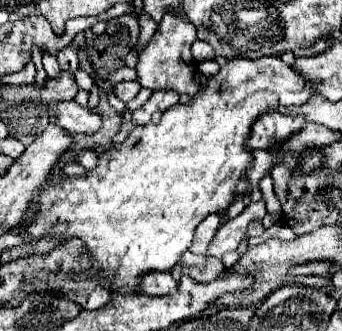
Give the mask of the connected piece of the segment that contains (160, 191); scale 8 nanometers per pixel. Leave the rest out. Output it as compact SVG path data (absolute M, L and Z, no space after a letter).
M233 57L187 105L173 105L161 115L157 125L149 123L137 127L121 145L113 145L99 155L99 165L83 179L65 177L63 183L47 185L37 199L37 213L33 223L21 235L33 237L81 237L97 263L113 279L109 289L117 293L137 293L139 277L149 271L171 271L181 253L191 247L195 227L211 213L225 211L235 201L235 187L241 177L253 167L253 153L245 147L251 137L251 127L259 115L277 111L281 107L303 105L315 89L299 77L279 57Z

